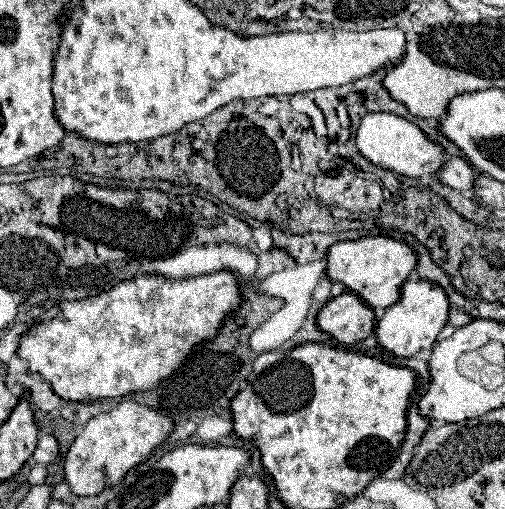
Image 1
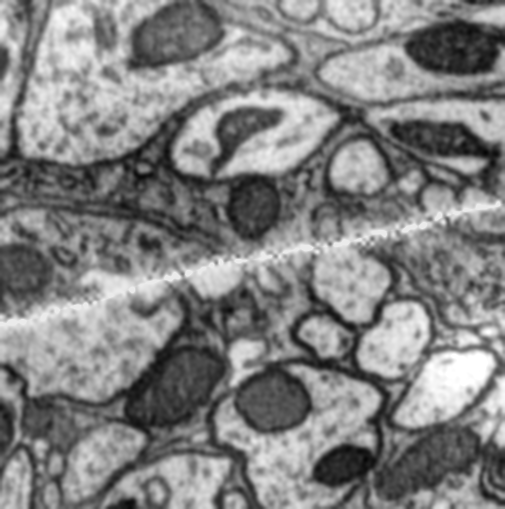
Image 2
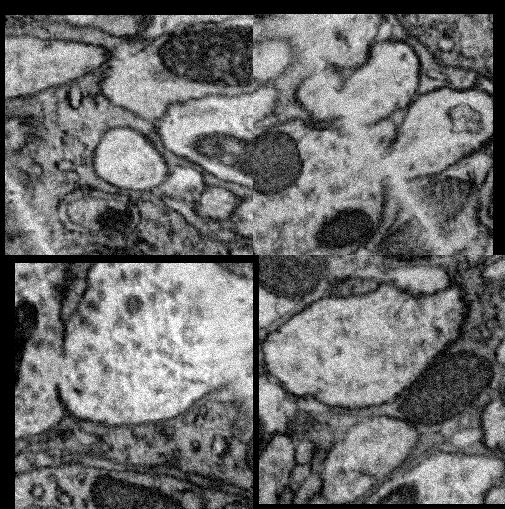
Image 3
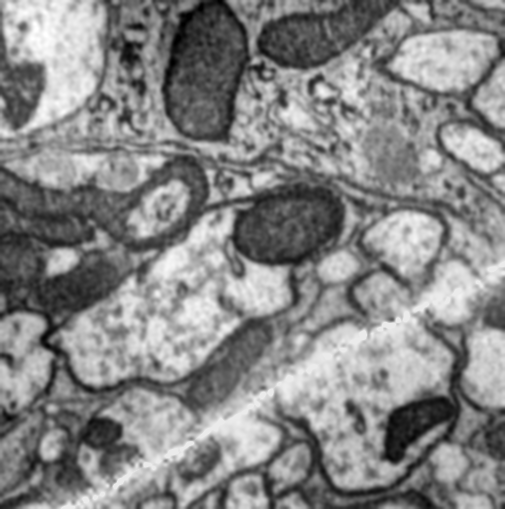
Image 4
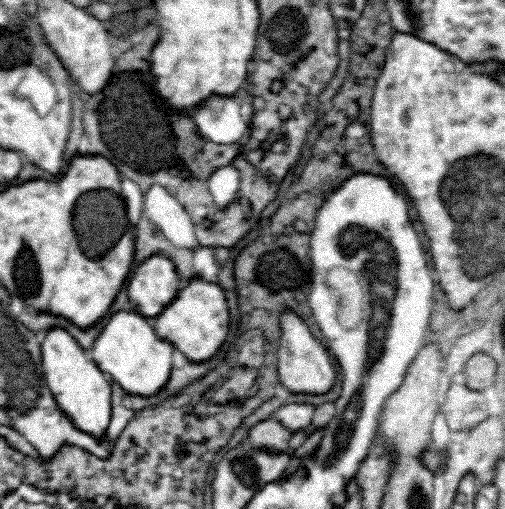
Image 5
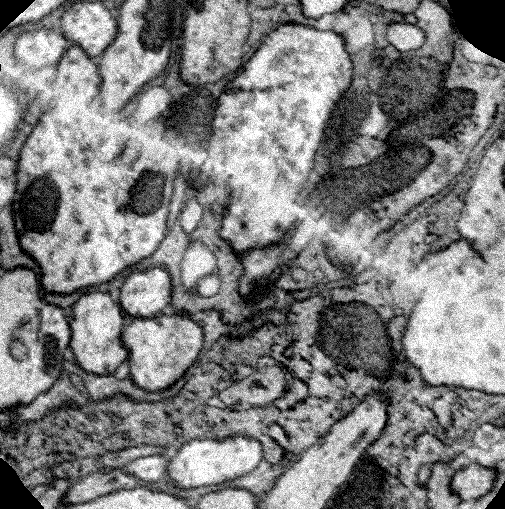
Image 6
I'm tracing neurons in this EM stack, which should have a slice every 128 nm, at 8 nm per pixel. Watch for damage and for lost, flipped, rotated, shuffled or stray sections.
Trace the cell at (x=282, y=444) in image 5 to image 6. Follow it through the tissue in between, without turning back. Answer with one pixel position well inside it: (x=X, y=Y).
(x=95, y=485)

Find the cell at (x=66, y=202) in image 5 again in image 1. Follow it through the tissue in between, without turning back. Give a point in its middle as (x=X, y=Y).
(x=329, y=421)

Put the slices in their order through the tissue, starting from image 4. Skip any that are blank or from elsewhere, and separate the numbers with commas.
4, 6, 1, 3, 2, 5

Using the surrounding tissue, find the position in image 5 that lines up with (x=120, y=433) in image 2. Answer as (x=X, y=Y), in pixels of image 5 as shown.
(x=105, y=79)

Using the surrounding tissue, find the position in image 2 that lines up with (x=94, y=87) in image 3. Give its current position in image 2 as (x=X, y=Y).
(x=339, y=83)

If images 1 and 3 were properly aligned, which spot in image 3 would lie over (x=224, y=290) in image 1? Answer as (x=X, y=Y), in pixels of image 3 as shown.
(x=488, y=294)

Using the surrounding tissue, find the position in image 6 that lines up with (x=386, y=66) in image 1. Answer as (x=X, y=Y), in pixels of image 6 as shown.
(x=290, y=489)

